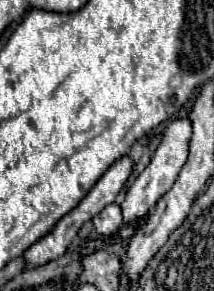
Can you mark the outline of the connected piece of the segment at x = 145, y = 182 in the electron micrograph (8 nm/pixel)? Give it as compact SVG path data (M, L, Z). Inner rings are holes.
M177 119L177 121L171 121L167 125L167 129L163 133L163 141L157 147L151 163L145 167L145 171L127 189L127 197L125 197L123 205L121 205L123 223L125 225L129 225L129 223L133 223L137 219L143 219L143 215L147 215L147 211L157 203L157 199L161 195L165 195L173 187L173 183L175 183L181 167L187 161L187 149L189 149L187 143L189 143L189 137L191 137L191 123L187 119Z

